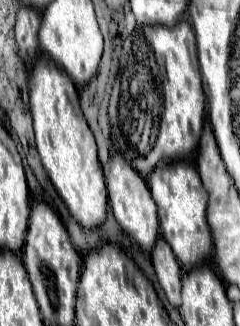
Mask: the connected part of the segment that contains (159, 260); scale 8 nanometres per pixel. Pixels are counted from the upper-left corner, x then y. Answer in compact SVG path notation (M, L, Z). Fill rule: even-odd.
M163 237L157 239L153 253L151 253L151 259L153 259L157 279L163 287L169 303L173 307L179 307L179 303L181 303L181 267L177 263L169 243Z

